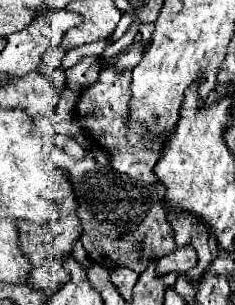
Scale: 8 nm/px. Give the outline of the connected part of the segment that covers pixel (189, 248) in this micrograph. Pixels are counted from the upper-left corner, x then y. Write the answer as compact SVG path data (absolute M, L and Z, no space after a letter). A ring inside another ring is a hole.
M185 245L185 247L177 247L175 251L163 255L159 261L157 261L157 275L163 275L163 273L181 273L181 271L187 271L191 267L197 265L197 251L193 245Z

